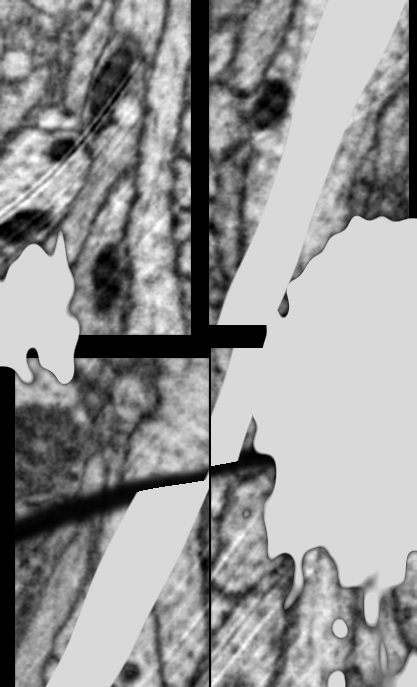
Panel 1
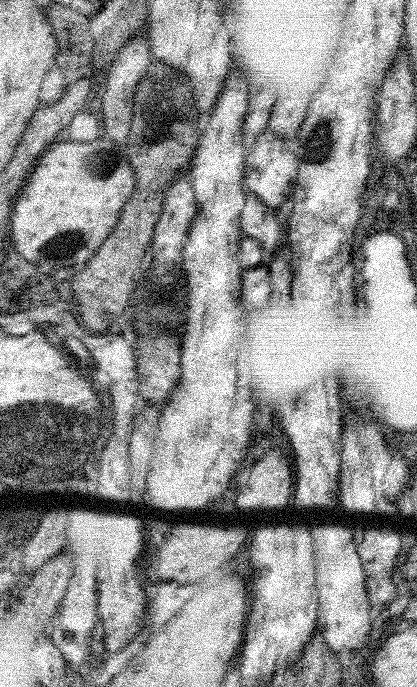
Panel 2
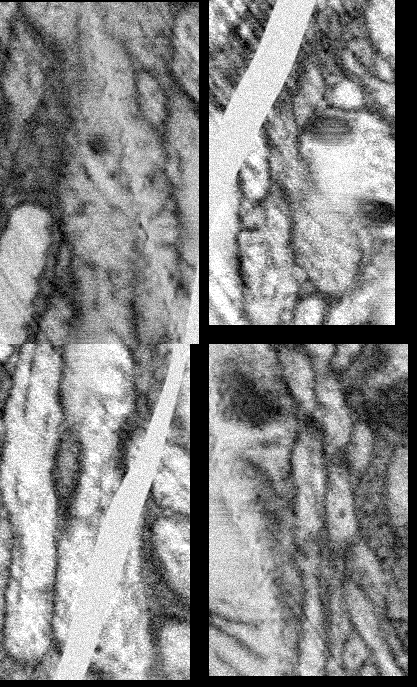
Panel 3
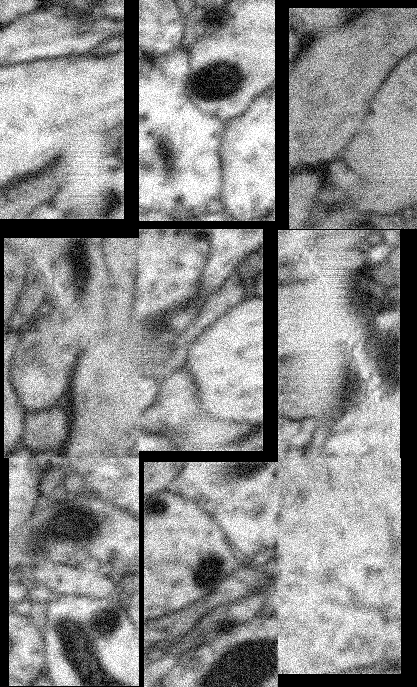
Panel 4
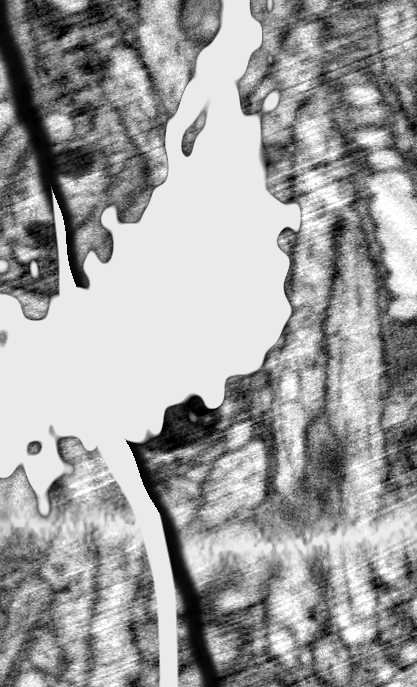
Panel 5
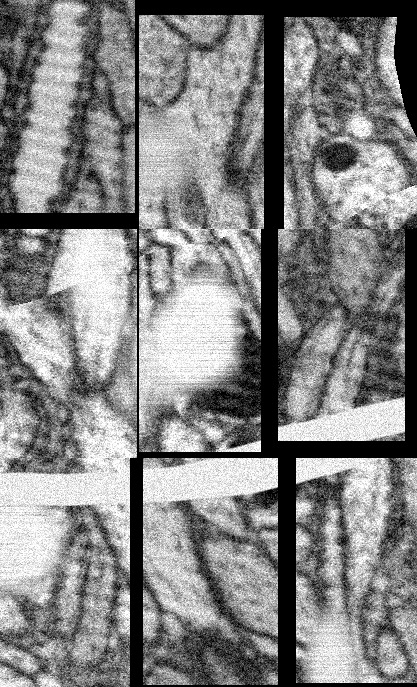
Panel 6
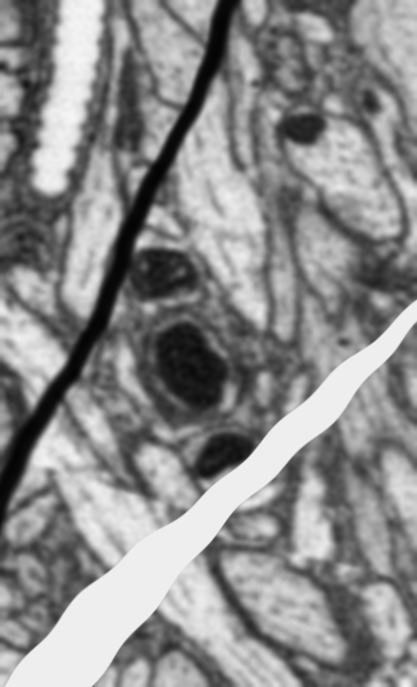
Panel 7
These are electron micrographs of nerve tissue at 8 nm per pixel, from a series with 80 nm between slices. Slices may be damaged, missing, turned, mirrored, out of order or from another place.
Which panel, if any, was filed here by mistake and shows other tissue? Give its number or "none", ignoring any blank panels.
4

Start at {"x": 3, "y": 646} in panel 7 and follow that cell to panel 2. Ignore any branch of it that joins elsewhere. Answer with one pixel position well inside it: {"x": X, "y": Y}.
{"x": 410, "y": 660}

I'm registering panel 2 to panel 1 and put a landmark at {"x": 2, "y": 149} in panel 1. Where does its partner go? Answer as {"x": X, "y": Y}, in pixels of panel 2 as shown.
{"x": 43, "y": 160}

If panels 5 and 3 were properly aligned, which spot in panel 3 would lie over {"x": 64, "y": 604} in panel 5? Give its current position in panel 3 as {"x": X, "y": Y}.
{"x": 345, "y": 590}

